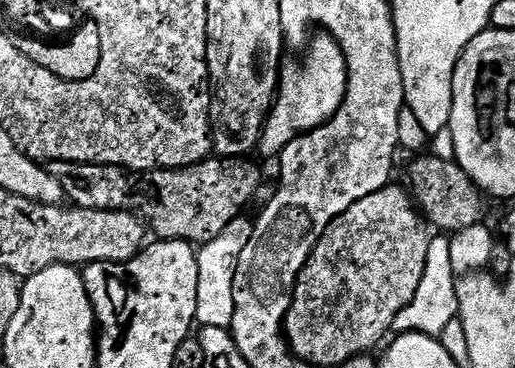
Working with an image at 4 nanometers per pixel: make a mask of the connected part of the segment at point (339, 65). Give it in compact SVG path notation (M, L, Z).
M330 35L313 36L306 46L306 52L303 54L304 62L299 65L298 62L289 60L280 71L280 88L276 93L276 103L268 114L268 122L264 125L264 134L260 136L259 152L264 152L266 156L272 159L279 158L284 148L294 138L306 133L311 133L319 125L324 125L331 119L335 113L342 107L346 99L348 90L348 64L344 58L342 47Z

